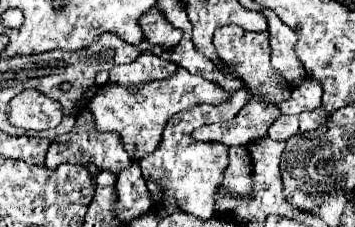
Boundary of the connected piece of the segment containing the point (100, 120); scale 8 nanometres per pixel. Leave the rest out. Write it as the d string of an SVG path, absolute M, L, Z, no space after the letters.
M179 67L175 75L161 79L161 81L149 81L133 87L125 85L101 85L99 93L89 101L89 109L95 115L95 123L99 131L117 131L123 137L125 151L133 161L139 161L145 153L151 153L157 143L161 141L161 133L169 117L173 117L179 111L191 109L199 103L221 103L229 97L223 89L219 89L215 83L203 79L201 75L191 75L187 69Z

